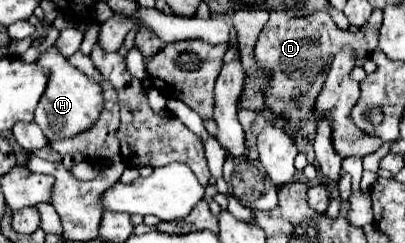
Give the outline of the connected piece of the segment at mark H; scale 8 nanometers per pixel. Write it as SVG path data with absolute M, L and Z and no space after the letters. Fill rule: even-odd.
M56 46L44 52L38 58L38 64L50 70L46 92L42 94L38 108L36 108L36 116L34 116L34 122L42 128L44 136L50 142L54 142L54 140L66 140L68 136L74 136L74 134L88 132L88 128L92 128L98 122L98 116L102 112L102 104L104 104L102 86L86 78L86 74L76 70L72 64L68 64L68 60L58 52Z

